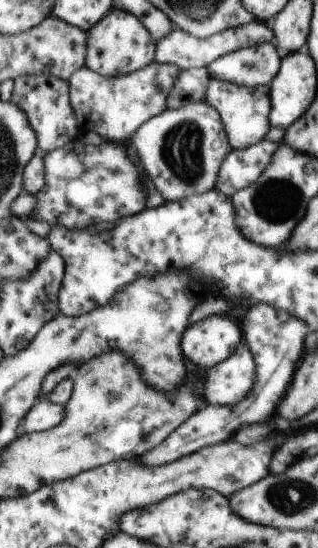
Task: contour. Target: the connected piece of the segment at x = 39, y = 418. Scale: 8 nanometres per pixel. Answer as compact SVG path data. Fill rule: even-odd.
M45 397L39 398L24 416L20 432L43 432L55 428L63 420L63 416L65 416L63 404L51 402Z

